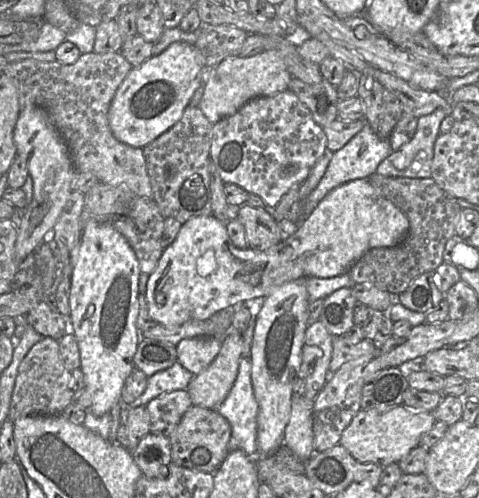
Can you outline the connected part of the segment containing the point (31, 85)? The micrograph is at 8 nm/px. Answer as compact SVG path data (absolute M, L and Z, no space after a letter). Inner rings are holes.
M91 52L81 54L73 64L62 64L59 61L43 62L35 59L10 62L4 68L3 74L10 77L16 85L21 109L40 107L47 112L52 124L65 141L78 172L91 172L100 182L112 186L126 185L138 196L153 198L143 148L135 148L120 142L113 135L108 120L108 111L115 93L132 68L133 66L120 52Z

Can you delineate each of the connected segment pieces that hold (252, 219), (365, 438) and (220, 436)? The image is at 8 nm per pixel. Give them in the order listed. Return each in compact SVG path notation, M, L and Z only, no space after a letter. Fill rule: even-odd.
M246 203L238 209L237 219L245 228L248 248L265 251L281 242L278 222L269 209L255 208Z
M402 404L387 411L378 411L376 408L360 409L343 431L339 444L358 462L373 463L383 468L399 463L419 446L436 421L433 412L412 410Z
M192 405L170 436L171 459L180 467L215 473L229 453L231 425L215 409Z

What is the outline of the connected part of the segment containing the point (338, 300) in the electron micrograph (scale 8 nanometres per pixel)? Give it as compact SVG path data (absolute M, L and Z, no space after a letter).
M343 287L324 299L319 320L332 336L341 336L353 325L353 311L358 303L352 288Z

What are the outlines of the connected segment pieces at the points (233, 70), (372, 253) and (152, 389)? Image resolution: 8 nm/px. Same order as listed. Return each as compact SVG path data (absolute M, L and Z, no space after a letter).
M275 49L251 57L227 57L213 69L207 70L207 83L199 108L212 123L235 114L244 104L256 97L273 96L288 90L292 79L287 66Z
M376 172L366 178L391 203L399 208L408 218L409 229L405 238L392 247L372 248L362 255L347 271L355 283L370 283L380 290L396 297L405 291L419 275L435 271L443 263L443 253L447 241L455 235L456 217L462 210L457 198L452 197L431 178L386 177Z
M178 362L148 377L147 387L143 394L128 407L122 408L121 424L126 424L129 409L146 406L151 400L169 392L187 390L194 377L190 371Z

